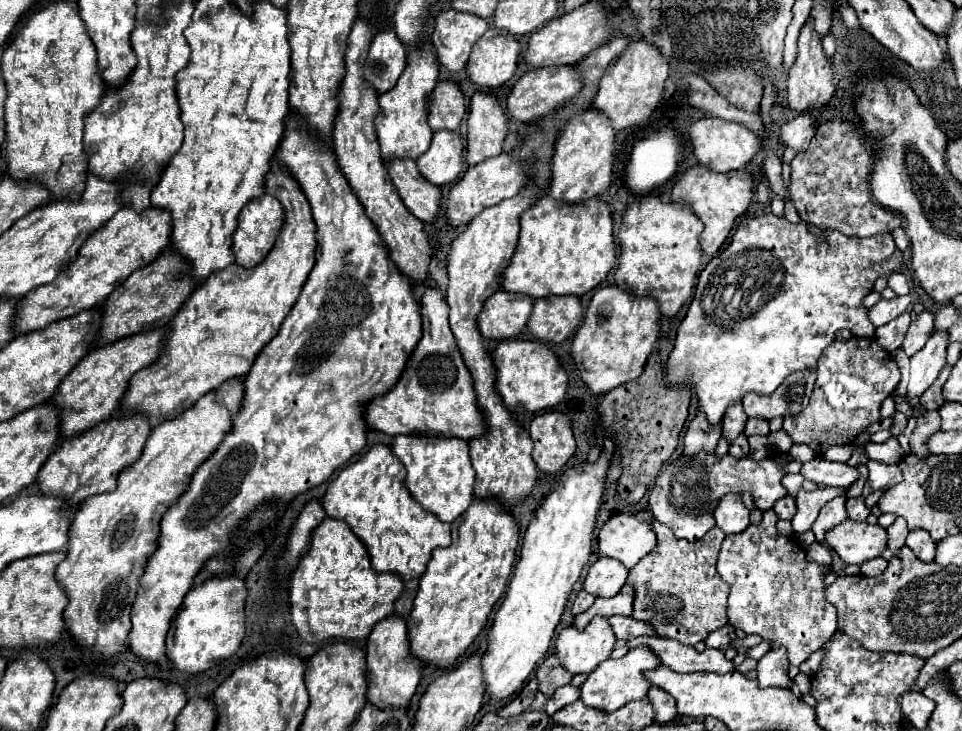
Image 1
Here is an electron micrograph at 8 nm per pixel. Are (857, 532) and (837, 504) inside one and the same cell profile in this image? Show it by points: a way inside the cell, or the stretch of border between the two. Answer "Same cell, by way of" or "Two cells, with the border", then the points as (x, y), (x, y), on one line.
Two cells, with the border (825, 544), (826, 533), (830, 531), (830, 529), (835, 529), (836, 525), (840, 525), (842, 521), (845, 521), (849, 518)

